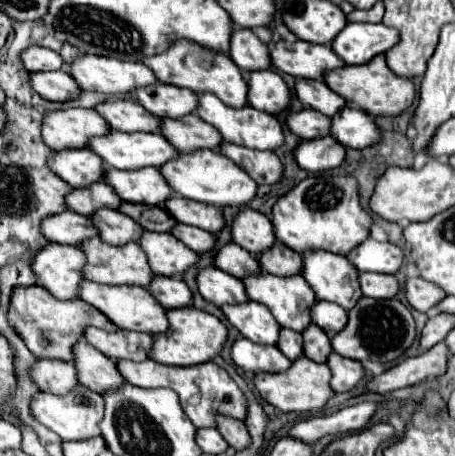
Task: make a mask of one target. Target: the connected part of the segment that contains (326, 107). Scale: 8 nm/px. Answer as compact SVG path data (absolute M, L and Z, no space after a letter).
M297 79L295 81L295 95L303 105L307 105L315 111L321 111L327 117L335 115L345 105L345 99L339 97L337 93L333 93L319 79Z

